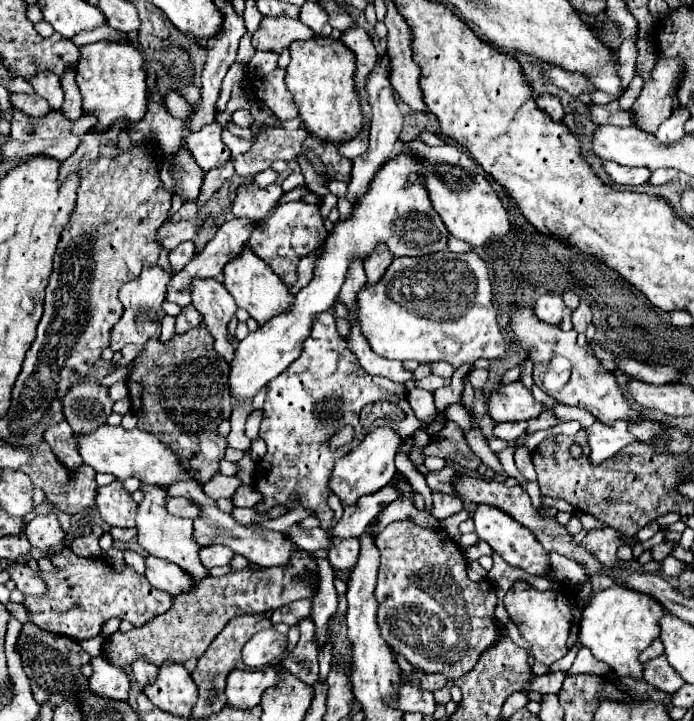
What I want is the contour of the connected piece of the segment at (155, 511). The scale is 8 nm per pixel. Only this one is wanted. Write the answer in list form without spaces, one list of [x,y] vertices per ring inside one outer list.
[[[142,482],[140,490],[144,492],[144,500],[138,504],[138,514],[136,514],[136,530],[138,530],[138,544],[156,558],[164,558],[170,560],[174,564],[178,564],[180,568],[184,568],[184,572],[188,572],[194,580],[202,580],[206,578],[208,570],[200,564],[198,560],[198,544],[196,540],[192,540],[192,520],[182,520],[172,516],[166,510],[166,500],[168,500],[168,492],[162,486],[152,486]]]

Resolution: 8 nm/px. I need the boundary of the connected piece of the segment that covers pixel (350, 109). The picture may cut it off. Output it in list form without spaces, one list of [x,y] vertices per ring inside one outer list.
[[[316,36],[290,44],[290,64],[286,70],[288,90],[294,94],[304,126],[322,142],[340,144],[358,136],[362,128],[360,100],[354,88],[356,58],[340,40]]]

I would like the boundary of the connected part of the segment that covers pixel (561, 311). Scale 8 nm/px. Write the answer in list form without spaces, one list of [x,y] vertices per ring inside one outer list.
[[[544,294],[536,300],[534,314],[552,326],[558,326],[560,330],[572,330],[572,310],[562,302],[558,294]]]

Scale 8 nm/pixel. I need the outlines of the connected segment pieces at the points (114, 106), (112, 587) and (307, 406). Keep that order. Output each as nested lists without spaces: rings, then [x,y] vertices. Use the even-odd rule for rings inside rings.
[[[100,40],[80,48],[80,60],[76,64],[76,82],[84,98],[84,112],[98,116],[94,132],[102,132],[114,120],[126,118],[138,122],[146,112],[146,70],[144,56],[132,46],[132,42]]]
[[[66,548],[52,564],[58,568],[56,574],[42,572],[40,578],[48,586],[48,596],[40,600],[24,602],[30,612],[30,620],[48,632],[70,636],[76,640],[90,640],[100,634],[100,628],[110,618],[130,620],[136,628],[144,626],[154,616],[172,608],[172,598],[148,584],[146,576],[126,568],[118,574],[106,560],[84,560]]]
[[[330,312],[316,314],[312,334],[306,338],[296,364],[290,364],[276,380],[272,380],[272,384],[268,384],[260,422],[260,438],[266,442],[268,452],[258,460],[254,474],[254,488],[264,496],[264,500],[254,506],[254,510],[268,512],[278,504],[288,506],[290,510],[298,506],[310,508],[316,512],[320,528],[326,530],[334,516],[326,504],[330,496],[328,482],[332,468],[336,460],[360,444],[368,430],[358,422],[358,414],[366,404],[378,400],[390,400],[402,408],[406,418],[396,424],[396,430],[404,438],[420,428],[422,422],[408,404],[406,386],[382,376],[366,374],[354,352],[340,338],[334,316]],[[346,424],[354,428],[354,440],[340,448],[328,446],[328,438]]]

